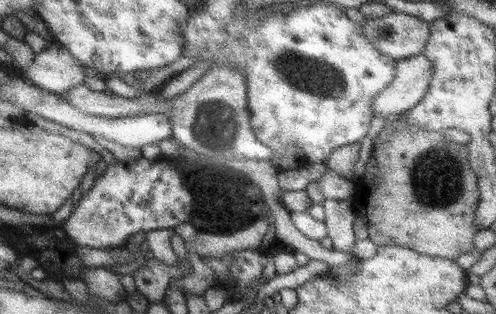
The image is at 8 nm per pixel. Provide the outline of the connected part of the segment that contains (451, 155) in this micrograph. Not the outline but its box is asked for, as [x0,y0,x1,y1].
[354,115,480,261]

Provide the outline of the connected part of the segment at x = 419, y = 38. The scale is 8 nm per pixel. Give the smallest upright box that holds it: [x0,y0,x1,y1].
[362,12,430,61]

